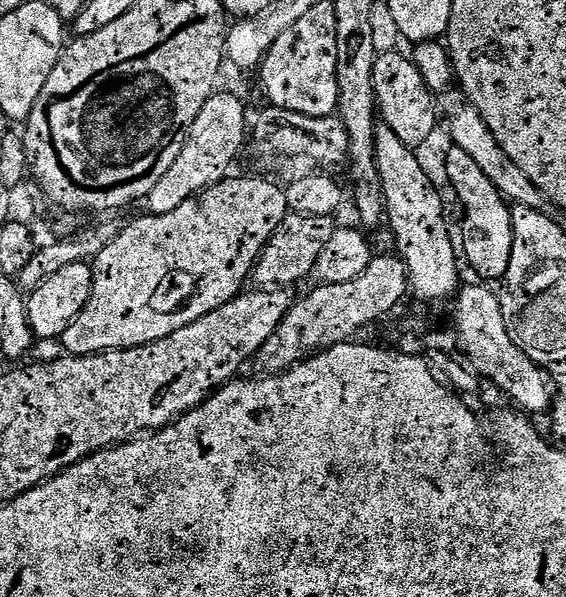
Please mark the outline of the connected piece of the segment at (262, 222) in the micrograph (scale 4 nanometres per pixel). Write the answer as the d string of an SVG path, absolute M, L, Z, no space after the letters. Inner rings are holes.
M249 176L243 177L242 180L233 179L220 180L218 184L211 186L205 192L183 202L183 206L179 206L179 210L171 210L171 214L159 214L158 216L142 214L138 220L131 221L129 225L126 223L122 227L118 236L97 255L96 260L92 261L93 289L90 300L83 307L82 312L67 326L66 332L60 336L59 344L65 347L64 351L68 355L92 356L103 352L112 352L118 348L138 348L144 344L150 344L159 338L167 338L167 334L175 334L175 330L183 330L183 326L203 318L203 314L211 314L211 310L219 310L219 306L223 306L241 295L246 287L245 279L248 281L252 277L253 269L266 242L271 238L271 234L275 234L275 230L283 222L283 218L290 215L290 210L285 197L285 188L282 185L272 184L269 180L252 180Z

